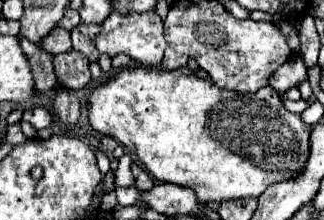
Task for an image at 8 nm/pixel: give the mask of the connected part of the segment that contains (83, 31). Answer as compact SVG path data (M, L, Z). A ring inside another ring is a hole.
M80 23L80 25L72 31L72 47L74 47L76 51L80 51L82 55L86 55L90 63L98 61L98 57L100 57L98 49L96 49L96 45L94 45L96 35L98 35L98 29L100 29L100 25Z

